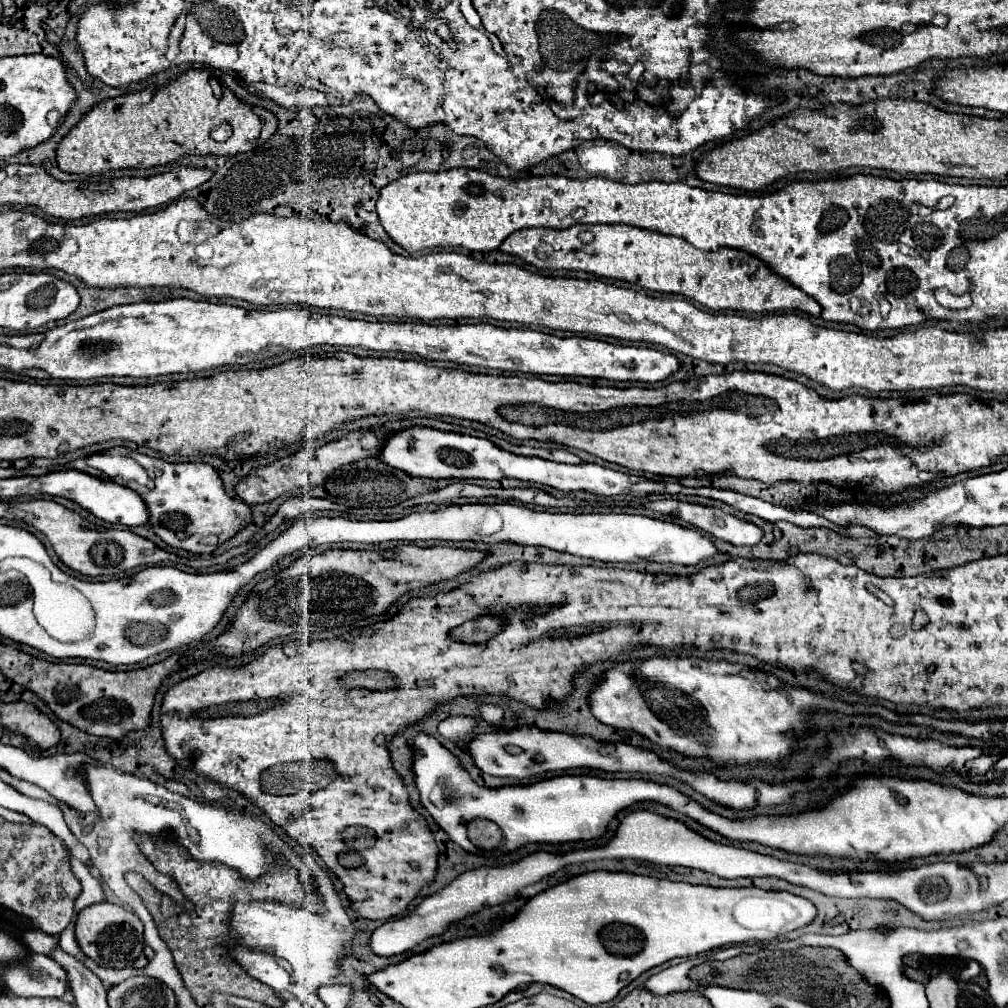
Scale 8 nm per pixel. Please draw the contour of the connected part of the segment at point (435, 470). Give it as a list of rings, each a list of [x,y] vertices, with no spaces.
[[[408,428],[402,432],[396,432],[388,438],[386,446],[380,452],[380,458],[412,476],[422,478],[456,478],[456,480],[470,480],[470,478],[484,478],[484,480],[502,480],[502,478],[516,478],[532,484],[552,486],[562,492],[592,492],[598,496],[614,496],[614,494],[630,494],[632,486],[638,482],[632,474],[616,472],[610,468],[604,468],[600,464],[560,464],[550,462],[542,458],[526,458],[516,456],[512,452],[506,452],[498,446],[494,446],[490,440],[454,434],[454,432],[440,432],[434,428]]]

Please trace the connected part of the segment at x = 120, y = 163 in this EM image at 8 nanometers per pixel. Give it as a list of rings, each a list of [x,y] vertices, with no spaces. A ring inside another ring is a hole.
[[[190,70],[180,78],[172,80],[168,86],[160,90],[144,90],[126,96],[112,98],[102,102],[90,110],[60,142],[56,150],[58,168],[68,174],[106,174],[110,170],[124,170],[124,168],[152,168],[172,164],[184,156],[218,156],[218,154],[242,154],[246,150],[254,150],[268,142],[278,128],[278,120],[272,112],[256,106],[242,104],[228,88],[222,88],[222,96],[216,98],[210,86],[210,76],[206,70]],[[220,124],[232,126],[232,136],[228,142],[216,142],[210,138],[210,132]]]

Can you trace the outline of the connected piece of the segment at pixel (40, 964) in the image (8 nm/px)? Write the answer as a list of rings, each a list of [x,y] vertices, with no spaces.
[[[30,954],[30,960],[26,958],[16,966],[8,966],[2,978],[12,994],[26,998],[62,998],[68,990],[66,970],[50,956],[42,954]]]

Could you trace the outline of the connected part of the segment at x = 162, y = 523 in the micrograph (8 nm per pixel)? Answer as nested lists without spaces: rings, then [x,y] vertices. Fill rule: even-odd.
[[[128,452],[128,456],[134,458],[156,484],[152,490],[148,490],[146,486],[140,486],[136,482],[130,482],[128,486],[144,498],[148,512],[150,512],[150,524],[152,524],[156,536],[160,536],[166,544],[170,544],[174,548],[182,548],[182,550],[188,550],[194,554],[210,554],[214,550],[214,546],[200,544],[200,540],[204,536],[214,534],[214,536],[218,536],[218,542],[224,544],[238,532],[236,516],[250,516],[250,512],[248,512],[250,506],[244,504],[242,500],[230,498],[226,494],[222,478],[210,464],[202,464],[202,462],[170,464],[160,458],[150,458],[150,456],[144,456],[138,452]],[[230,504],[232,504],[232,508],[236,506],[234,508],[236,514],[230,514]]]

